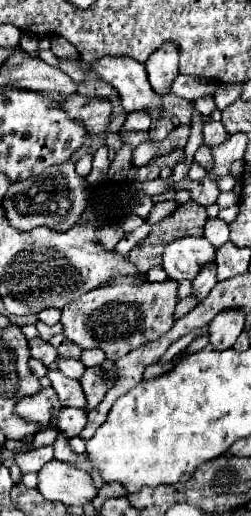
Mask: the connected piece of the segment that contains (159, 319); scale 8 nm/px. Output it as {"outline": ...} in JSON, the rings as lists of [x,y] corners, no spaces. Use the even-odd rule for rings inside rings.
{"outline":[[[121,278],[111,284],[103,284],[71,300],[61,310],[63,334],[81,348],[101,348],[109,360],[117,360],[131,350],[139,348],[147,340],[157,340],[173,326],[173,310],[177,304],[177,282],[135,282],[133,278]]]}

